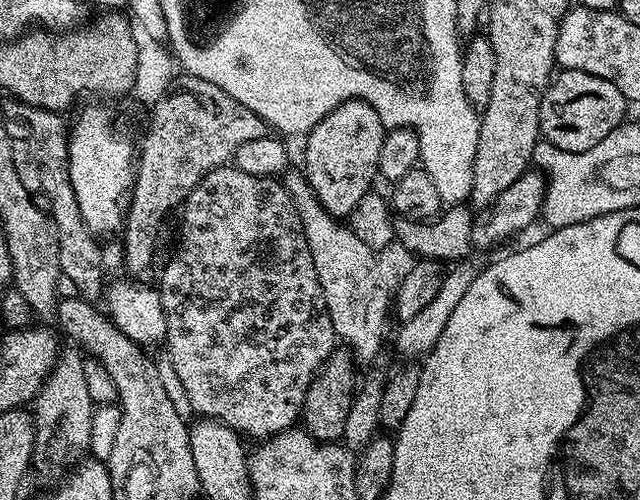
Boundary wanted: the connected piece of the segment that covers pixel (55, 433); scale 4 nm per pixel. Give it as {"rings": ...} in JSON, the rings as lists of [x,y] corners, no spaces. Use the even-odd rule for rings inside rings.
{"rings":[[[68,347],[60,349],[51,374],[43,382],[31,405],[35,417],[33,464],[36,471],[37,468],[41,471],[43,479],[53,480],[52,482],[60,481],[67,469],[76,465],[88,453],[85,451],[93,440],[95,405],[87,391],[87,381],[83,375],[83,356],[76,347]]]}

